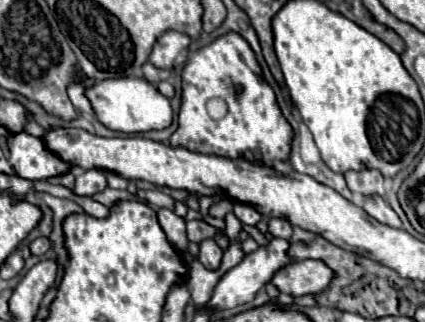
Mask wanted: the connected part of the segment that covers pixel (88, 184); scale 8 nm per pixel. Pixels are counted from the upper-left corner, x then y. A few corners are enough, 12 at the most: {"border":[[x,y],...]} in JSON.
{"border":[[87,170],[75,178],[77,196],[93,196],[107,188],[103,170]]}

